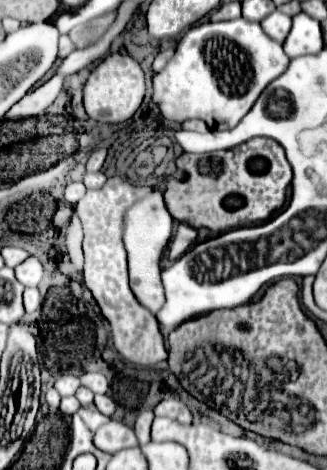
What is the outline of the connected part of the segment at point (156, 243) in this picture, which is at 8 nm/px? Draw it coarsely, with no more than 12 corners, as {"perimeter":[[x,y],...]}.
{"perimeter":[[162,191],[124,217],[130,289],[152,313],[164,305],[160,259],[172,235]]}

